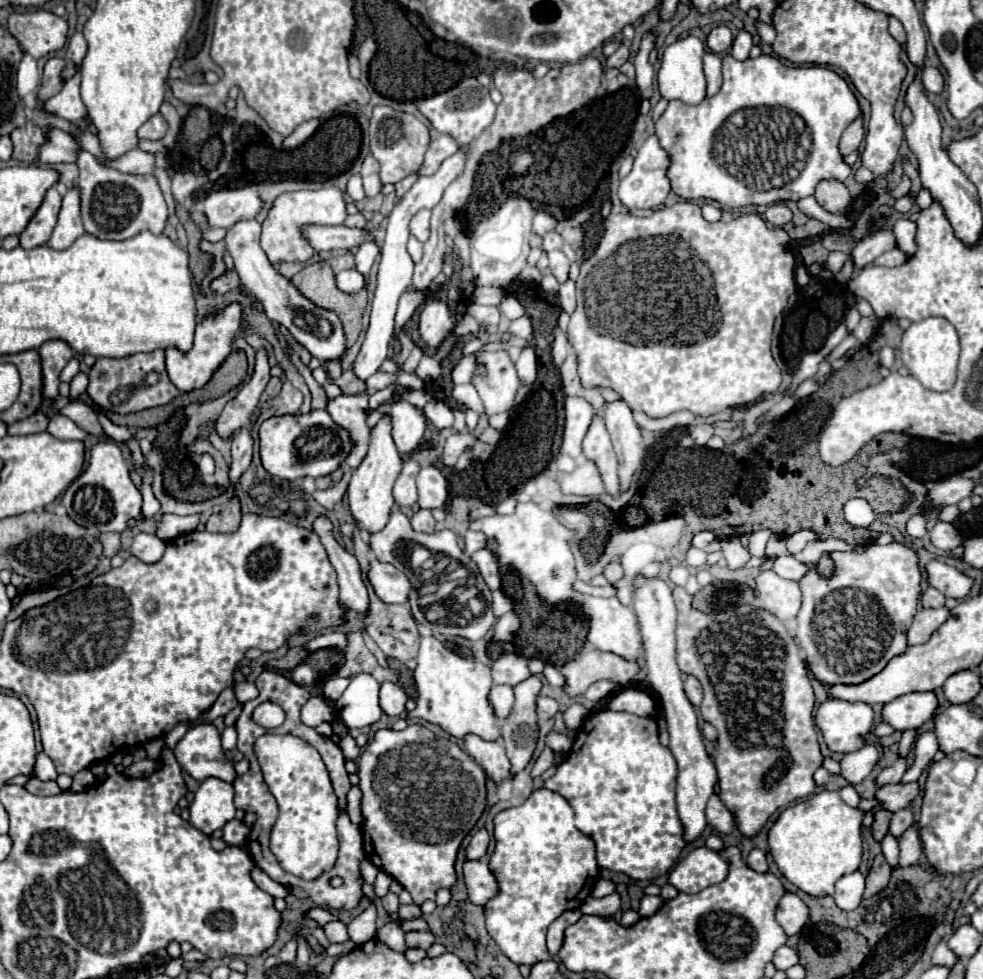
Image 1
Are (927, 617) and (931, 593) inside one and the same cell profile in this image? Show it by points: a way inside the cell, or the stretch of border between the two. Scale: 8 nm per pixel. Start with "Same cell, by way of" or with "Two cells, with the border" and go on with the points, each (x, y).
Two cells, with the border (920, 607), (938, 609), (948, 606)

